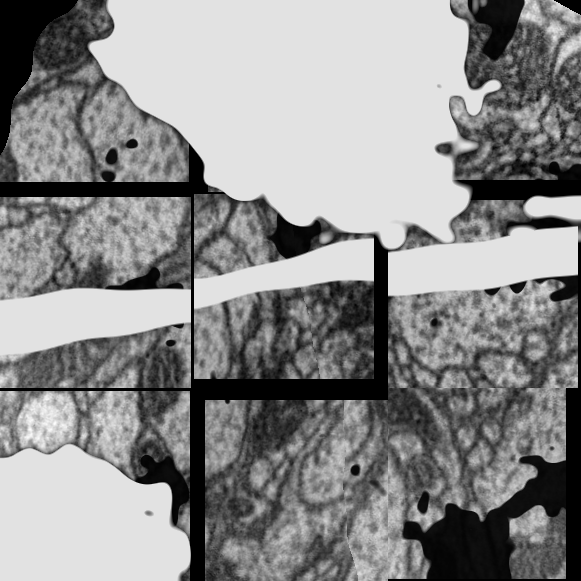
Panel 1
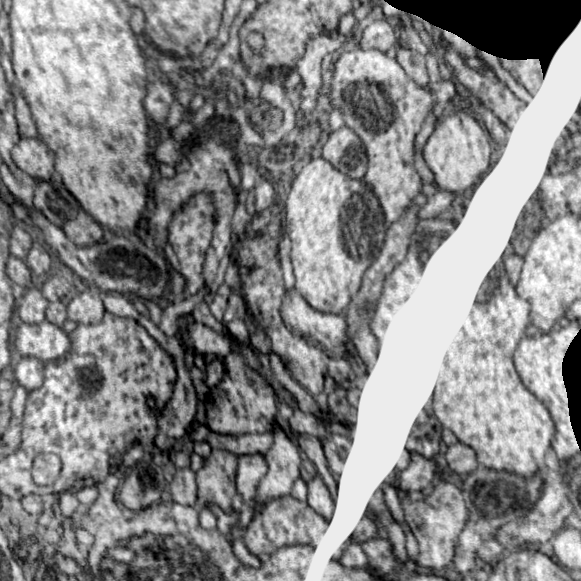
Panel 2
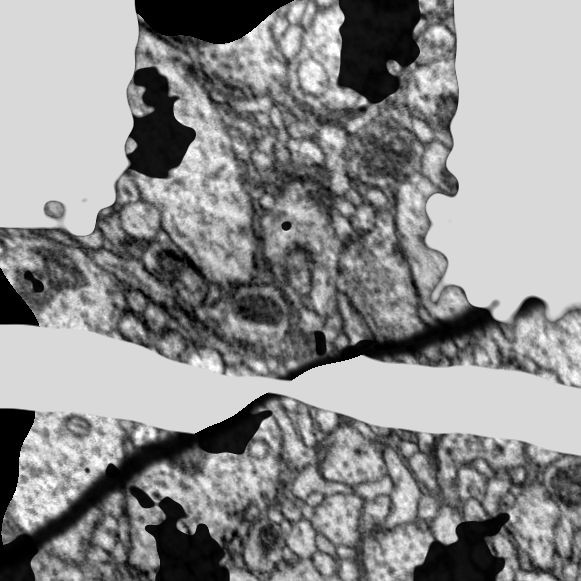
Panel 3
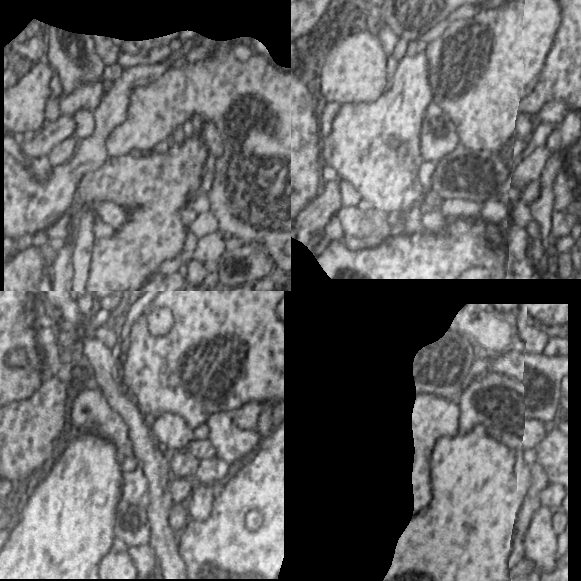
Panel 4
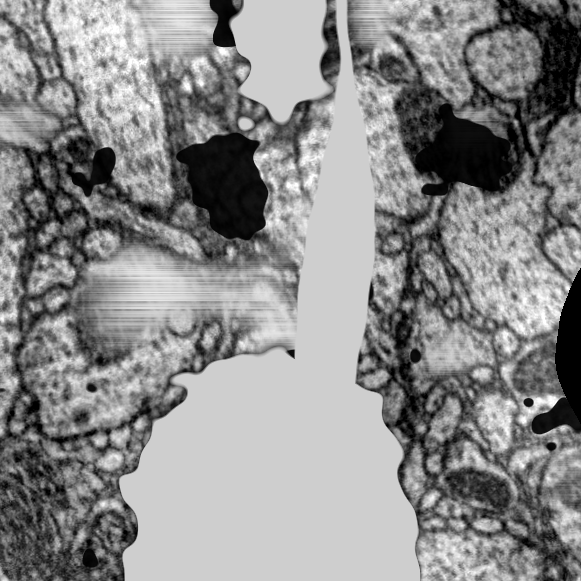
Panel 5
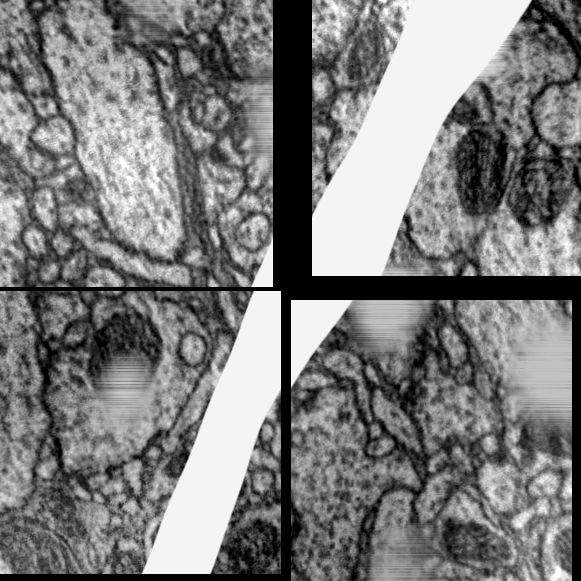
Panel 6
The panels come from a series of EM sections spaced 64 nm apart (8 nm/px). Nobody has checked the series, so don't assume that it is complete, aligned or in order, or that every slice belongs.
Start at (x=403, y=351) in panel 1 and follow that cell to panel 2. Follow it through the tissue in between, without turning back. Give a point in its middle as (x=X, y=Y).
(x=175, y=421)

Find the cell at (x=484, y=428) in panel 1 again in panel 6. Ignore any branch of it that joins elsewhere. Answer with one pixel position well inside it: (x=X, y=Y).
(x=37, y=243)

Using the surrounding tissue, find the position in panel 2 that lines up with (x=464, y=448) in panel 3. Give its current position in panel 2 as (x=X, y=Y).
(x=342, y=417)

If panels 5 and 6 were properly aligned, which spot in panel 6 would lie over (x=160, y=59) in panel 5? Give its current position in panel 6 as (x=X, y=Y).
(x=171, y=97)

